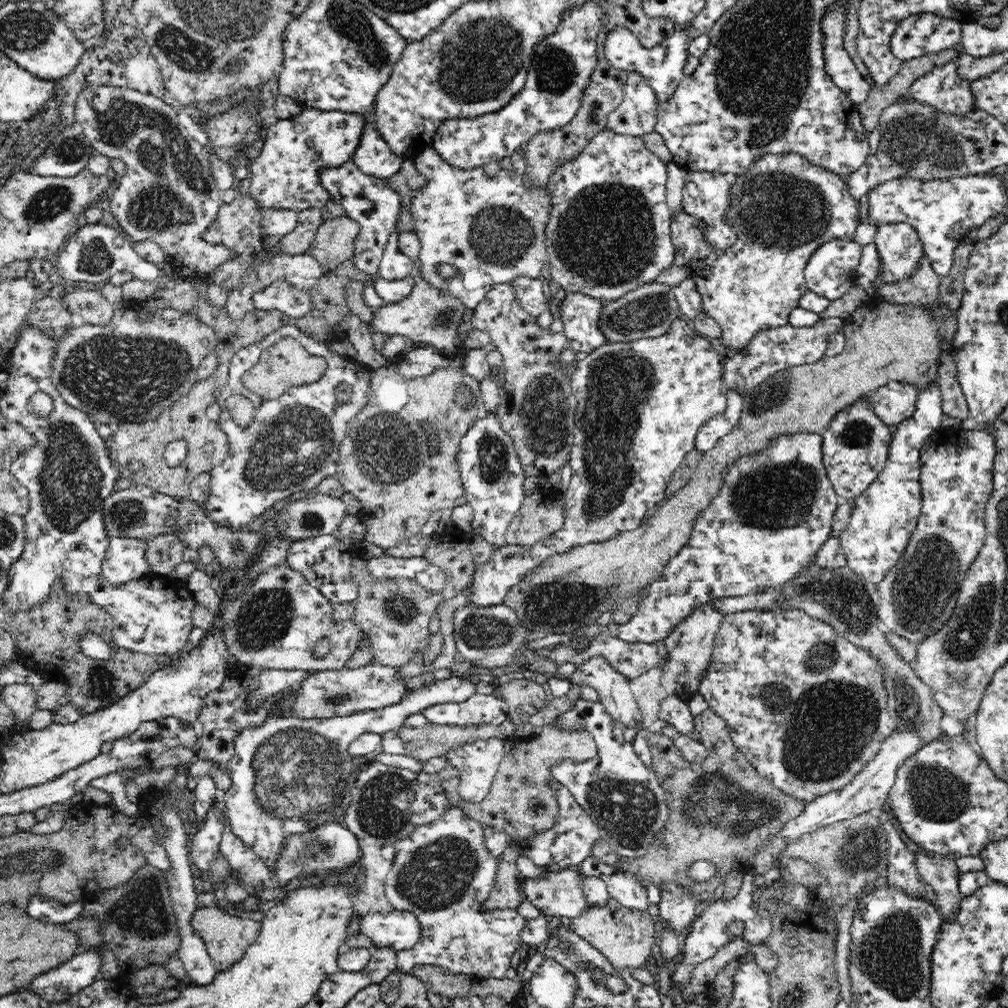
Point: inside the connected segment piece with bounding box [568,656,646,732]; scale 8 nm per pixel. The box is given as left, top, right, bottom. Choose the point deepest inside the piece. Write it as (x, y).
(613, 692)

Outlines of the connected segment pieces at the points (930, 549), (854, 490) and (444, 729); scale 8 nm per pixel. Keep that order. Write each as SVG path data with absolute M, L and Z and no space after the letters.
M961 426L954 429L940 428L924 441L920 457L923 502L916 530L896 566L893 566L885 579L877 584L880 598L877 615L884 629L891 630L916 644L941 630L955 611L961 581L967 577L971 564L984 546L985 508L994 490L996 453L995 435L980 429L967 430Z
M863 399L835 414L829 430L823 435L823 463L841 501L849 501L860 496L872 486L873 482L876 482L882 469L886 466L892 434L892 429L876 419Z
M511 720L500 726L480 725L477 727L459 727L456 725L434 725L423 727L404 727L397 735L403 740L404 755L414 758L416 762L426 762L440 756L442 752L470 740L488 738L508 738L515 731Z

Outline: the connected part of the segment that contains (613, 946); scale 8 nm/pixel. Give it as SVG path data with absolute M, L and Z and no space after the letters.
M610 898L605 905L590 905L583 914L568 923L576 934L591 942L614 966L641 967L652 956L656 942L653 918L647 912L620 906L614 898Z

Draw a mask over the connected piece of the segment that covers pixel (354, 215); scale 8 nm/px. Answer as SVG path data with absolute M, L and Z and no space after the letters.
M350 161L342 170L326 170L322 176L323 186L331 194L331 200L345 208L345 215L359 226L354 243L353 263L364 274L376 277L383 250L389 236L397 230L396 221L400 211L400 197L384 185L384 179L364 174L354 162Z

